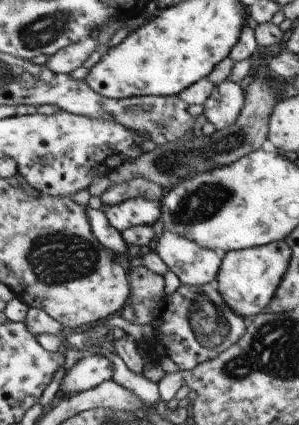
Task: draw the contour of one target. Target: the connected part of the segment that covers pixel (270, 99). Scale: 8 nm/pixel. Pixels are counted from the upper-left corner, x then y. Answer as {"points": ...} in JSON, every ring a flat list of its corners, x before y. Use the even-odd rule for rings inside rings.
{"points":[[254,77,254,80,249,78,245,84,245,97,244,108,233,125,219,131,216,130,209,137,201,136,196,132,192,136,186,136,173,143,158,144,153,151,144,153,137,161,124,163,116,171,110,172,108,174,110,184,119,185,142,177,154,181,160,186,174,188,178,183,198,173,232,164,247,154,262,148,269,134,270,115,273,114,279,103,276,100,276,92,267,79]]}

